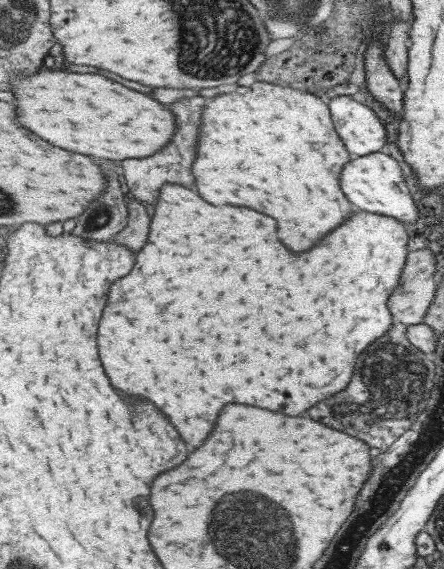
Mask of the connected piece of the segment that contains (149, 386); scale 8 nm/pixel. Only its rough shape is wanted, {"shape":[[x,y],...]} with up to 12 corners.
{"shape":[[166,184],[100,354],[196,448],[300,416],[392,330],[410,252],[358,209],[274,218]]}

